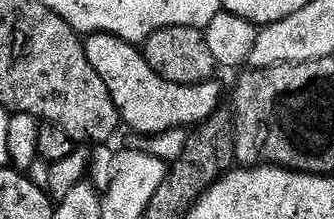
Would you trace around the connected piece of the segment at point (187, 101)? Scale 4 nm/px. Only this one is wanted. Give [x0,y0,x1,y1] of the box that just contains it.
[84,35,222,136]

